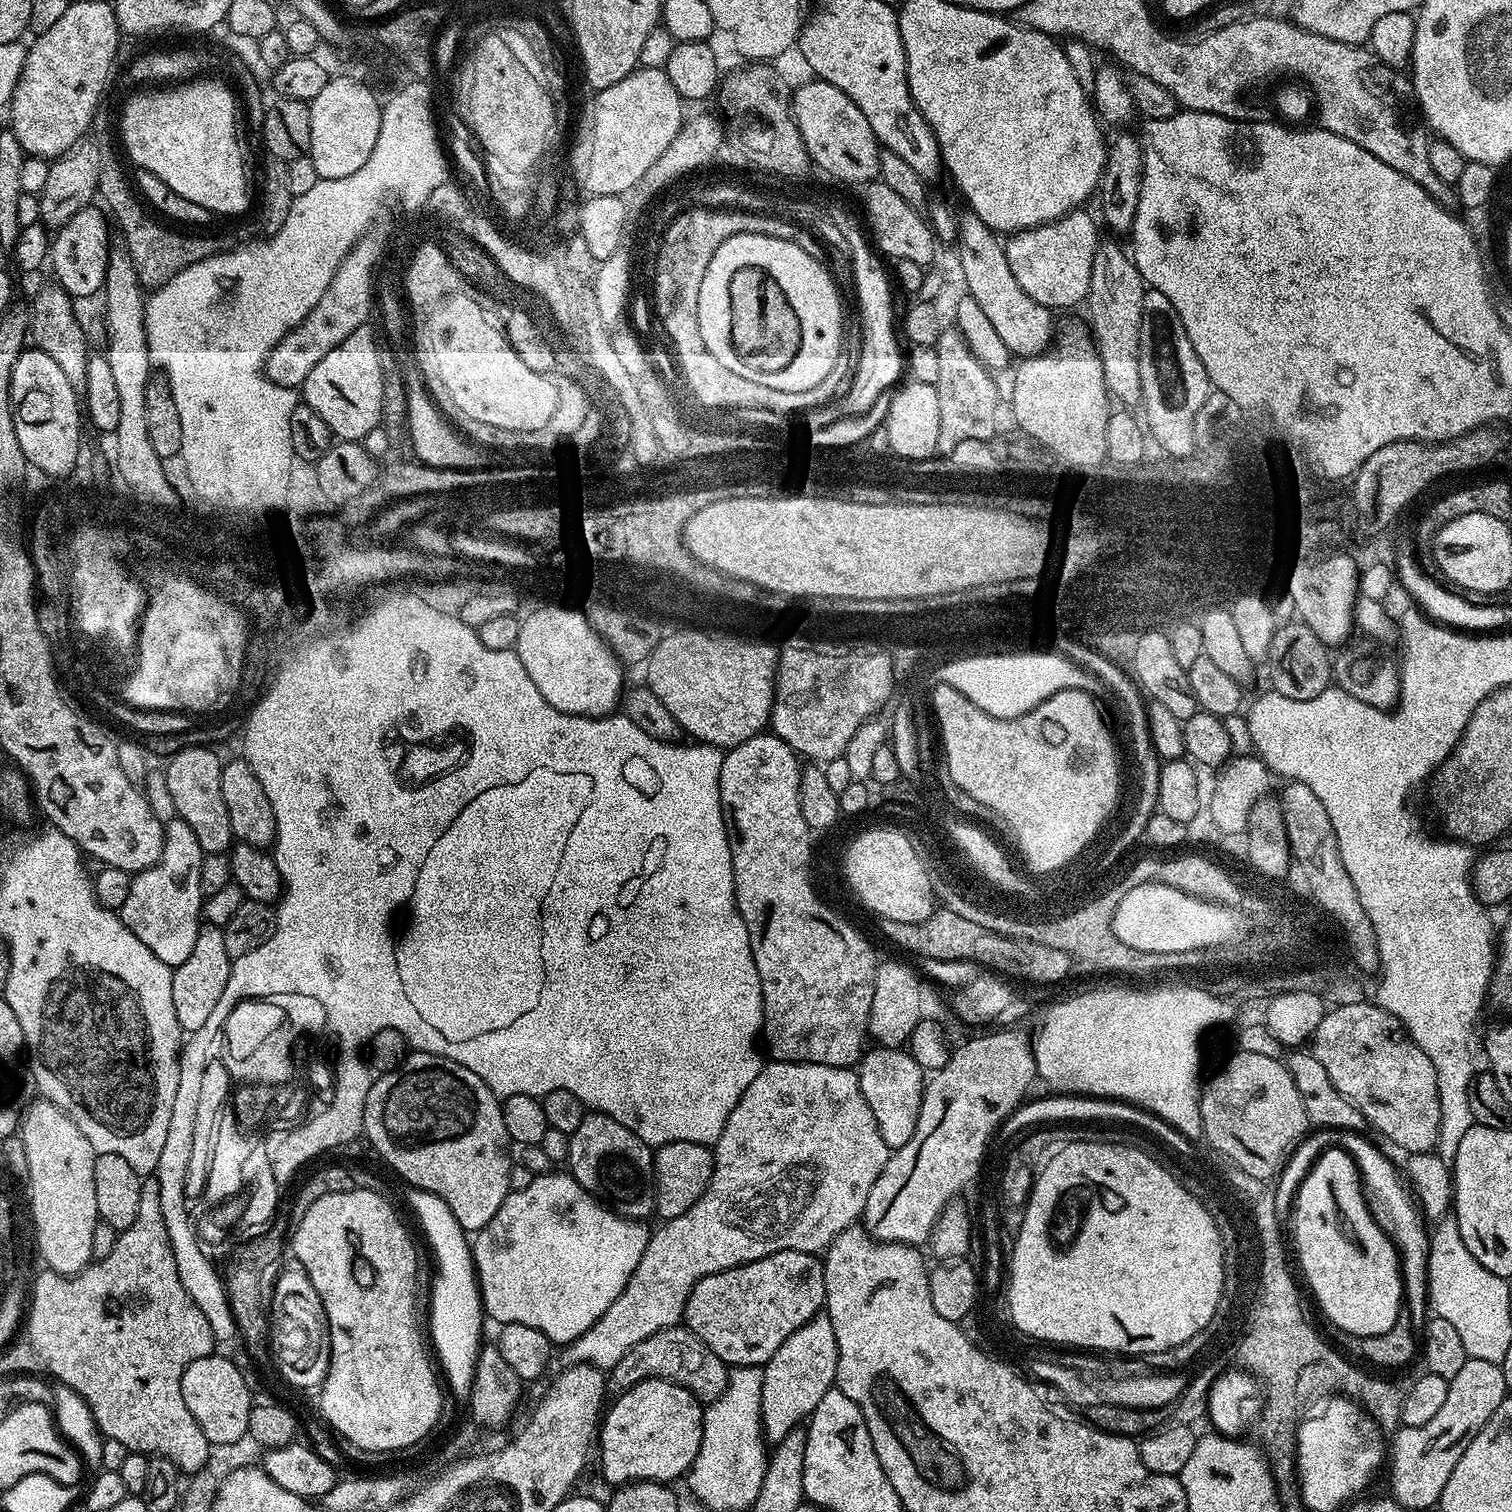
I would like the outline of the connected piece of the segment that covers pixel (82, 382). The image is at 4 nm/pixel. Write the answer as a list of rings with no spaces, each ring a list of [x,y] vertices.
[[[49,282],[45,288],[36,292],[36,297],[30,301],[30,340],[35,347],[42,349],[50,358],[54,358],[62,369],[62,374],[70,381],[70,386],[77,392],[83,393],[86,386],[86,366],[90,349],[88,349],[88,336],[76,317],[76,308],[73,297],[69,296],[59,284]]]

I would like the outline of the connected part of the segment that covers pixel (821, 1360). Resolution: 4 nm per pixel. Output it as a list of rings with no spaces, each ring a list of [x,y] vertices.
[[[817,1314],[806,1322],[763,1365],[762,1378],[762,1426],[768,1442],[782,1440],[795,1428],[801,1427],[812,1415],[814,1406],[822,1402],[826,1393],[833,1391],[838,1370],[838,1342],[834,1338],[834,1326],[826,1314]]]

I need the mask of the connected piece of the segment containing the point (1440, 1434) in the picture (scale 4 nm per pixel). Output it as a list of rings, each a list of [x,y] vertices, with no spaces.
[[[1469,1359],[1458,1374],[1448,1381],[1446,1390],[1446,1402],[1438,1409],[1438,1414],[1426,1422],[1426,1426],[1414,1426],[1413,1428],[1401,1427],[1390,1440],[1390,1464],[1392,1460],[1392,1488],[1390,1495],[1397,1500],[1405,1510],[1412,1508],[1428,1508],[1439,1505],[1440,1495],[1450,1479],[1450,1473],[1454,1471],[1454,1466],[1458,1466],[1458,1458],[1470,1446],[1470,1442],[1486,1426],[1486,1422],[1498,1410],[1498,1406],[1504,1401],[1504,1397],[1509,1395],[1510,1389],[1506,1386],[1506,1378],[1502,1378],[1502,1370],[1499,1364],[1486,1362],[1485,1360]]]

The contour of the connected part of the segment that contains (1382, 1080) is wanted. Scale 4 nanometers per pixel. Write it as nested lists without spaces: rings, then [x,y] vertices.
[[[1340,1002],[1335,1006],[1329,1007],[1325,1011],[1322,1022],[1318,1022],[1318,1030],[1310,1041],[1310,1050],[1318,1058],[1318,1062],[1322,1062],[1322,1067],[1326,1069],[1326,1074],[1330,1074],[1330,1082],[1334,1082],[1334,1086],[1350,1101],[1355,1108],[1359,1109],[1364,1115],[1365,1121],[1369,1125],[1373,1124],[1386,1139],[1392,1144],[1397,1144],[1400,1148],[1405,1148],[1405,1153],[1413,1152],[1431,1152],[1438,1142],[1438,1130],[1440,1129],[1440,1111],[1438,1110],[1438,1078],[1434,1074],[1434,1065],[1430,1063],[1430,1058],[1426,1058],[1426,1054],[1422,1054],[1422,1050],[1417,1044],[1408,1037],[1404,1031],[1404,1025],[1400,1019],[1394,1014],[1390,1014],[1386,1009],[1381,1008],[1379,1003],[1372,1002]]]

